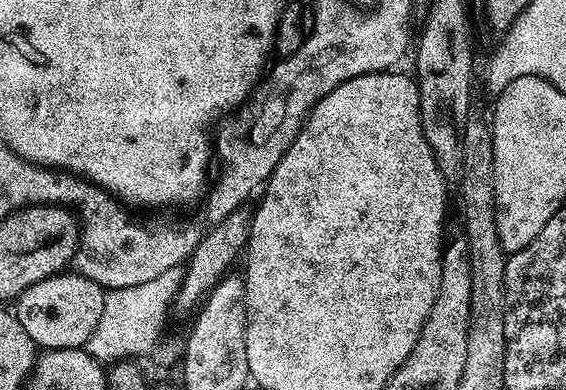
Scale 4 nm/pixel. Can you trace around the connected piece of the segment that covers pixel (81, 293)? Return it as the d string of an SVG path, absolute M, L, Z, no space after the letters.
M66 270L36 282L19 296L16 301L16 315L20 326L28 330L28 338L36 338L44 344L82 348L100 322L107 293L107 289L101 288L86 276L74 270Z

